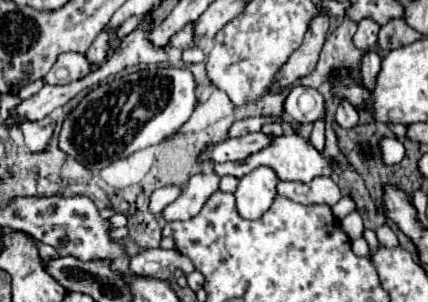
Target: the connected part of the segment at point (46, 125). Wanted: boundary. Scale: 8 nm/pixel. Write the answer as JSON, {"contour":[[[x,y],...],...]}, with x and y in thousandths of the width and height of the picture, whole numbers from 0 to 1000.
{"contour":[[[105,387],[96,401],[58,401],[49,414],[40,414],[54,447],[58,447],[58,480],[77,500],[77,507],[100,507],[124,454],[124,427],[129,427],[129,401],[119,387]]]}

